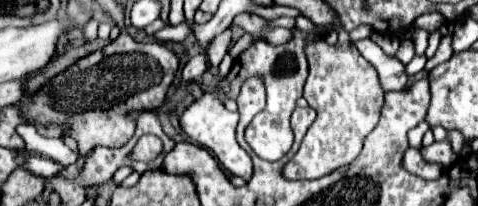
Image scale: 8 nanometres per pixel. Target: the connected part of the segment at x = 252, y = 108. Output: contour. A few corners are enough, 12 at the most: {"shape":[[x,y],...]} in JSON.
{"shape":[[259,78],[243,84],[239,104],[239,144],[255,114],[265,108],[266,91]]}

